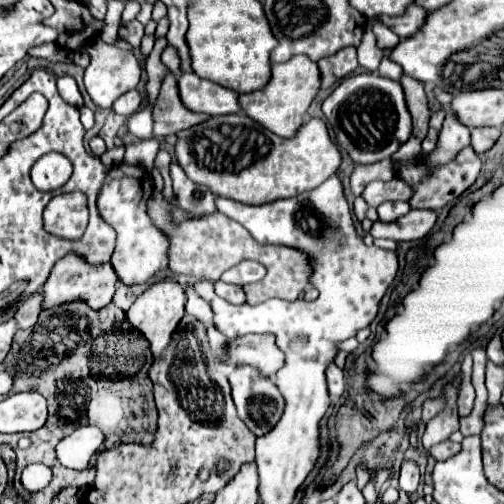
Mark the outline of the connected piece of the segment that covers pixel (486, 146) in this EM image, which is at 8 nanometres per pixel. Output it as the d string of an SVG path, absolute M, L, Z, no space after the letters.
M473 128L471 130L471 146L477 154L483 154L491 150L499 138L501 130L499 128Z

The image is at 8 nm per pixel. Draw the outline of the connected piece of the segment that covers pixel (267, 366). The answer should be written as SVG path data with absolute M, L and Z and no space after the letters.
M245 334L227 340L221 360L233 368L251 366L261 376L271 378L285 364L285 354L275 342L275 334Z

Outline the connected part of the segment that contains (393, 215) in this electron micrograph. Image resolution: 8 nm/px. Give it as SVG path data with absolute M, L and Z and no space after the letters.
M383 202L377 212L379 212L379 220L383 222L393 222L397 220L399 216L407 214L411 210L411 206L407 202Z

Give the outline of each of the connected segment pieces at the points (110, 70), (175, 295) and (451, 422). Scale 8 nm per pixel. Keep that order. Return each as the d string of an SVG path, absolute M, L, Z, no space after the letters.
M93 36L93 40L85 46L85 50L91 56L91 64L85 68L85 88L97 106L111 108L115 98L119 98L121 94L125 94L137 86L139 76L141 76L139 60L135 58L133 50L107 46L99 36Z
M173 278L159 280L149 290L145 290L125 314L127 314L129 324L137 328L149 340L153 358L159 358L165 352L165 348L171 344L173 332L185 314L185 290Z
M447 388L445 390L445 396L447 396L447 406L441 414L437 414L433 420L427 422L425 426L425 432L423 432L423 446L425 450L439 444L439 442L445 442L455 430L459 430L459 414L457 414L457 390L455 388Z

